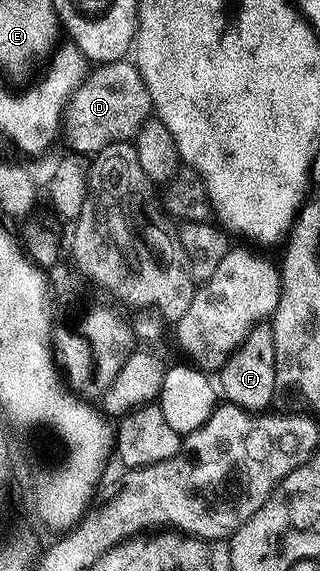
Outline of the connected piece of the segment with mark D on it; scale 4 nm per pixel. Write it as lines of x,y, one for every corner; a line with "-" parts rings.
130,59
114,60
108,64
92,67
72,92
62,110
61,140
68,144
70,151
75,154
94,154
105,146
116,144
122,140
130,141
137,134
144,121
152,115
151,95
141,78
139,69

